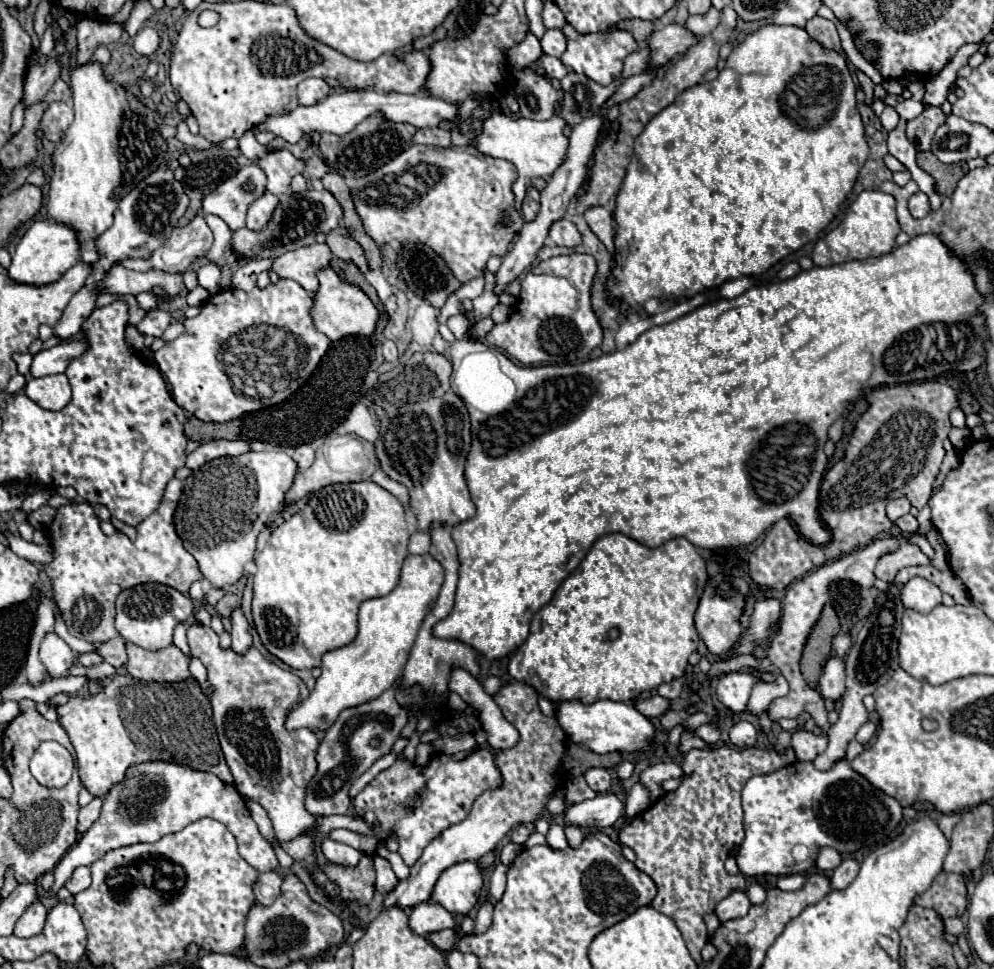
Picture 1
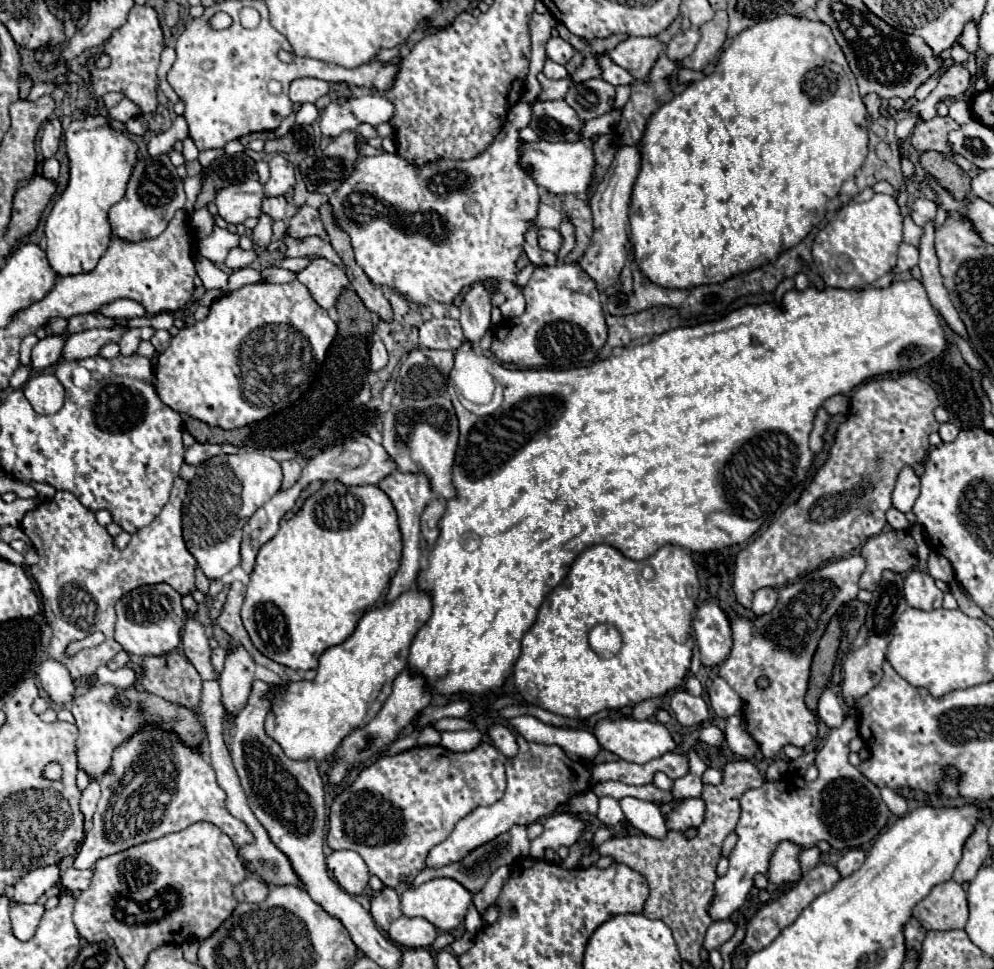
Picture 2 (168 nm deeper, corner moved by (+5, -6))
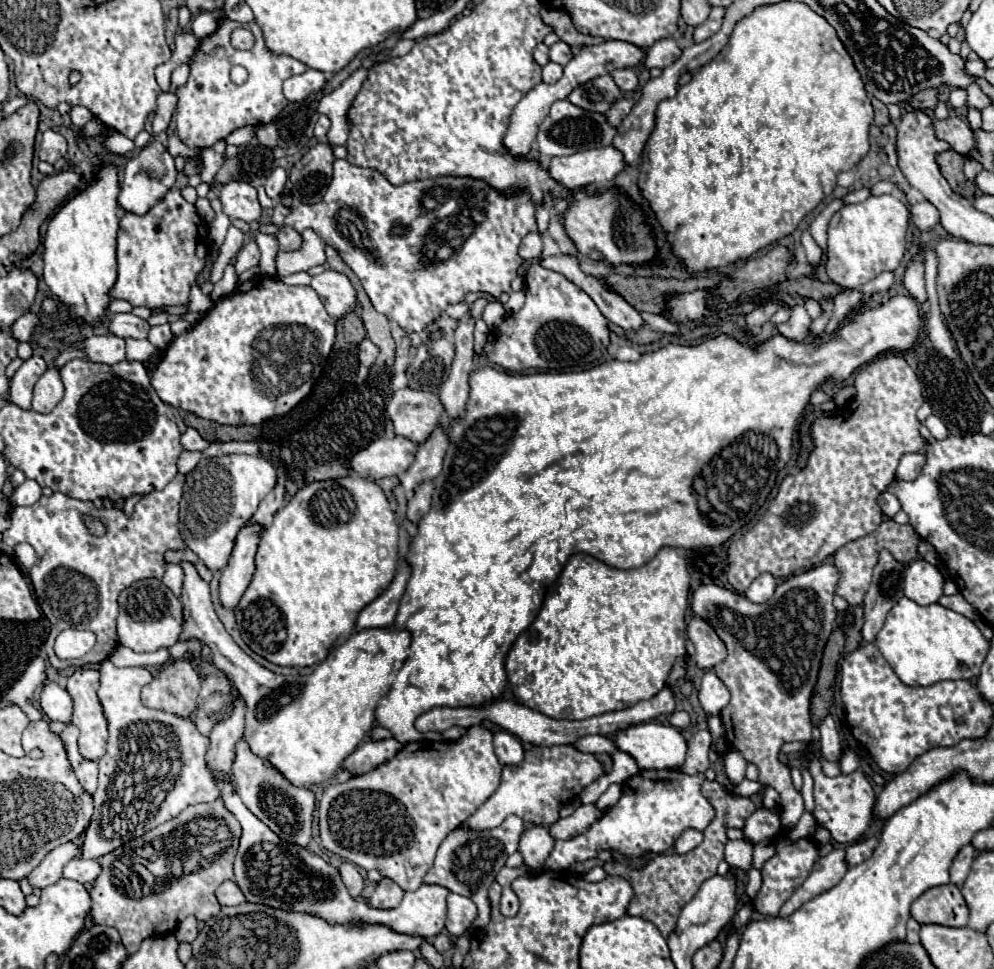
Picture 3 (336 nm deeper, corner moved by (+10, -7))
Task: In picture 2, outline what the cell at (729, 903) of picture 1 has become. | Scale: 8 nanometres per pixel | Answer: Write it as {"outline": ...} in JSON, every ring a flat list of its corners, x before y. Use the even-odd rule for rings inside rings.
{"outline":[[727,918,727,920,717,920,717,922,713,922,713,924,709,926,703,946,705,946,707,950,715,950,715,948,719,948,721,944,725,944,733,934,735,934,735,922,733,922,731,918]]}

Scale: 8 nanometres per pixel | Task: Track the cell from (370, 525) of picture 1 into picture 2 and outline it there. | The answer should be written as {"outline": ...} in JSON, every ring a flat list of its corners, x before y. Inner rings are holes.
{"outline":[[325,482,319,492,315,492,313,496,309,496,305,500,303,508,291,520,283,520,281,522,279,532,269,542,265,542,261,546,259,554,257,554,257,560,255,560,255,566,253,566,253,572,251,572,251,580,247,584,245,602,243,602,243,608,241,608,241,618,243,618,245,630,251,636,253,646,263,656,267,656,267,658,271,658,277,664,283,664,287,668,293,668,293,670,315,670,319,656,327,648,345,642,351,636,351,632,355,630,355,624,359,622,359,618,367,610,371,610,375,606,381,606,385,602,385,596,387,596,389,586,391,586,391,578,397,572,399,562,401,562,401,532,399,532,399,524,397,524,397,512,393,508,389,496,383,490,379,490,377,486,343,486,339,482]]}

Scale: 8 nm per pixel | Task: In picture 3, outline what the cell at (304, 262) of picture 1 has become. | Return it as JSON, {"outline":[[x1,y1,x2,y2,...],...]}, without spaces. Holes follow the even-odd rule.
{"outline":[[326,269,322,275,312,277,310,287,320,295,332,319,342,319,344,315,356,311,356,291,346,275]]}

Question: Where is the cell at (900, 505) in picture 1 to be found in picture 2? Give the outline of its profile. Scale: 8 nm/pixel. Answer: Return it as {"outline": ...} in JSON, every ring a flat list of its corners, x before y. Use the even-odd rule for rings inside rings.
{"outline":[[903,468,897,486,893,490,893,508,899,512,909,512,919,496,919,478,913,474,911,468]]}

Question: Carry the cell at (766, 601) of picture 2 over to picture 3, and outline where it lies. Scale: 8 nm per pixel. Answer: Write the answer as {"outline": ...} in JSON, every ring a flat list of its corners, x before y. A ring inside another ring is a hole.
{"outline":[[762,573,762,575,758,575,758,577,750,583,750,587,746,589,744,595,746,595,750,601,754,601,754,603,766,603,766,601,774,595,776,583,778,583,778,579,776,579,774,575]]}

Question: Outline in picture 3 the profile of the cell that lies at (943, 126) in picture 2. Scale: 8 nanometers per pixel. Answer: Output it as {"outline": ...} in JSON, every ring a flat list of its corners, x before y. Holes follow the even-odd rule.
{"outline":[[950,117,944,121,934,121,934,129,936,135,944,141,950,143,950,147,960,153,960,155,968,155,970,149,974,147,974,131,970,129,970,125,958,117]]}

